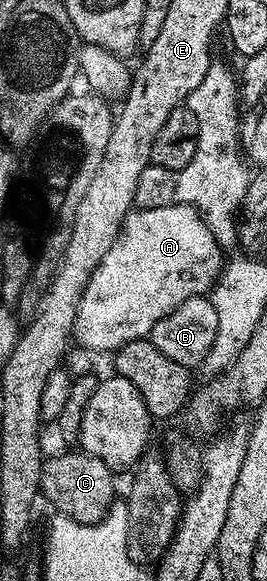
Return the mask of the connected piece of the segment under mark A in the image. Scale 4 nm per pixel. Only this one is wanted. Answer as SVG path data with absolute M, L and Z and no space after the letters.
M175 203L168 207L131 209L112 247L108 247L108 255L100 259L96 271L92 271L88 287L84 287L80 307L76 311L73 340L77 344L79 341L86 349L109 354L122 345L149 338L156 323L176 311L180 303L193 297L207 296L219 284L224 273L222 253L223 246L219 245L192 205Z

